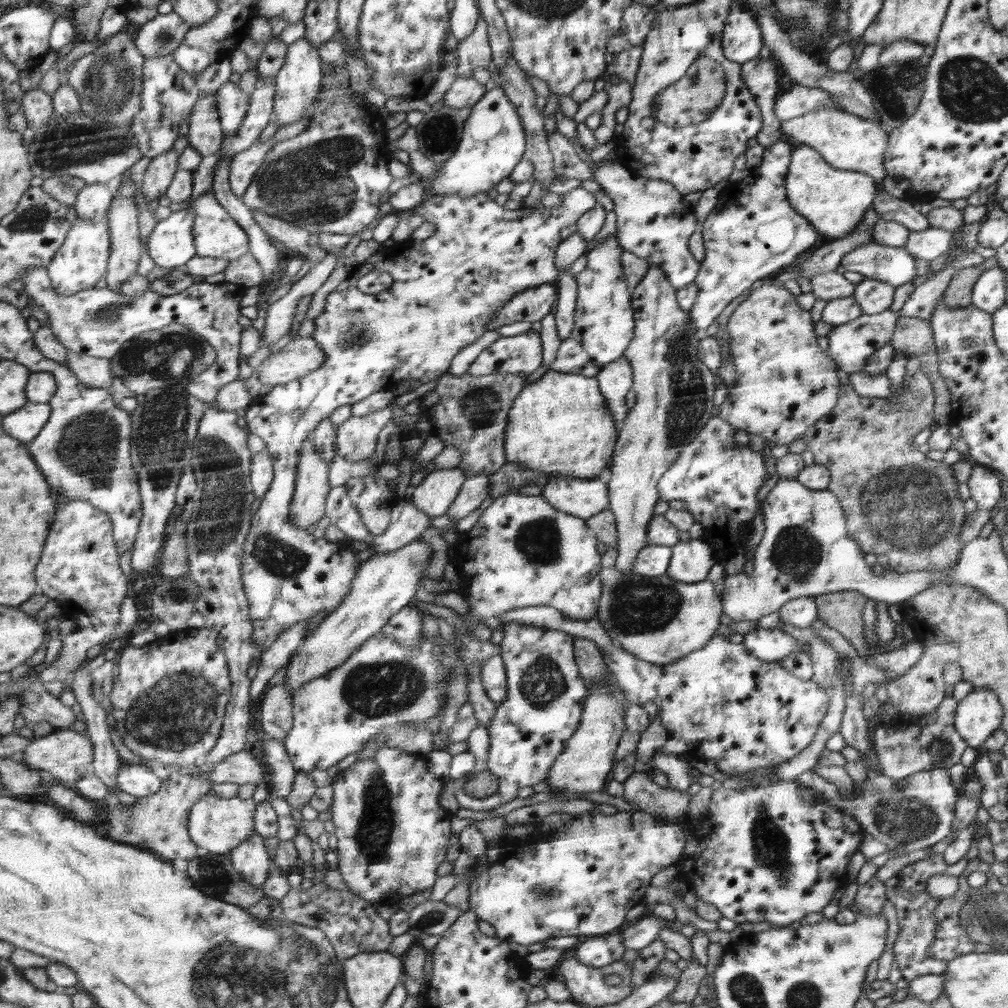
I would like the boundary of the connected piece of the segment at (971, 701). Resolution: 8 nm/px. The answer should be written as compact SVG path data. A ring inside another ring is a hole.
M974 689L958 701L954 726L968 746L976 749L1000 729L1003 705L992 689Z

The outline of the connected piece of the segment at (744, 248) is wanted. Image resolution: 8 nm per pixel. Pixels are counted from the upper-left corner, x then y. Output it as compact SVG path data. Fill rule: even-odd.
M778 139L774 141L770 146L764 149L762 162L756 167L753 176L747 182L752 192L746 192L746 185L743 185L740 193L742 196L723 196L722 194L718 198L714 208L708 214L706 220L703 223L702 237L705 247L704 261L702 262L703 268L700 269L698 276L695 278L695 283L700 287L698 290L698 296L694 306L689 310L690 321L692 325L696 327L696 332L700 335L704 333L706 328L718 318L718 314L724 310L724 306L728 306L736 296L740 296L746 288L750 288L756 280L760 278L766 278L770 274L774 275L774 272L786 268L788 264L792 264L802 252L810 250L814 244L816 244L816 230L815 227L808 222L807 218L804 218L798 211L791 205L790 200L786 198L786 178L788 175L788 168L791 166L792 159L792 146L788 142ZM778 218L790 218L794 222L794 226L788 226L790 232L786 238L790 238L790 248L782 250L784 256L774 256L774 252L770 248L762 248L764 244L760 240L756 240L756 230L758 226L762 226L764 222L772 222L772 220L778 220Z

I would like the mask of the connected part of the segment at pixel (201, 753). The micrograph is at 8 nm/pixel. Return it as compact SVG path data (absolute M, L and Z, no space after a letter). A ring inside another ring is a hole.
M204 626L184 629L173 638L160 637L142 647L128 644L119 657L120 674L109 691L116 728L123 742L145 760L158 761L168 769L192 766L216 748L223 734L228 705L232 700L233 675L230 659L220 647L219 633Z

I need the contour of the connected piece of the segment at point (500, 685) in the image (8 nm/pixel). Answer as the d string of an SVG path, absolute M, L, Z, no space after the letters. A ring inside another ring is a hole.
M502 654L490 657L484 661L481 668L481 683L486 696L494 701L494 706L500 706L504 697L508 697L507 670L504 666Z

